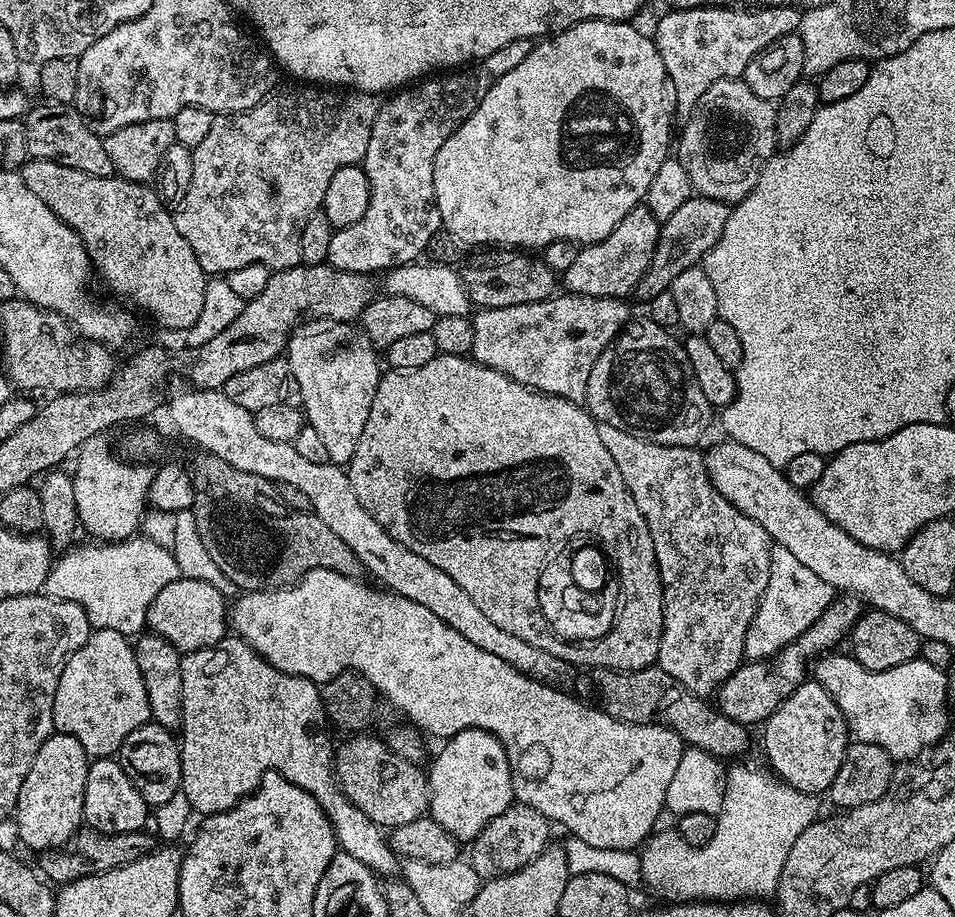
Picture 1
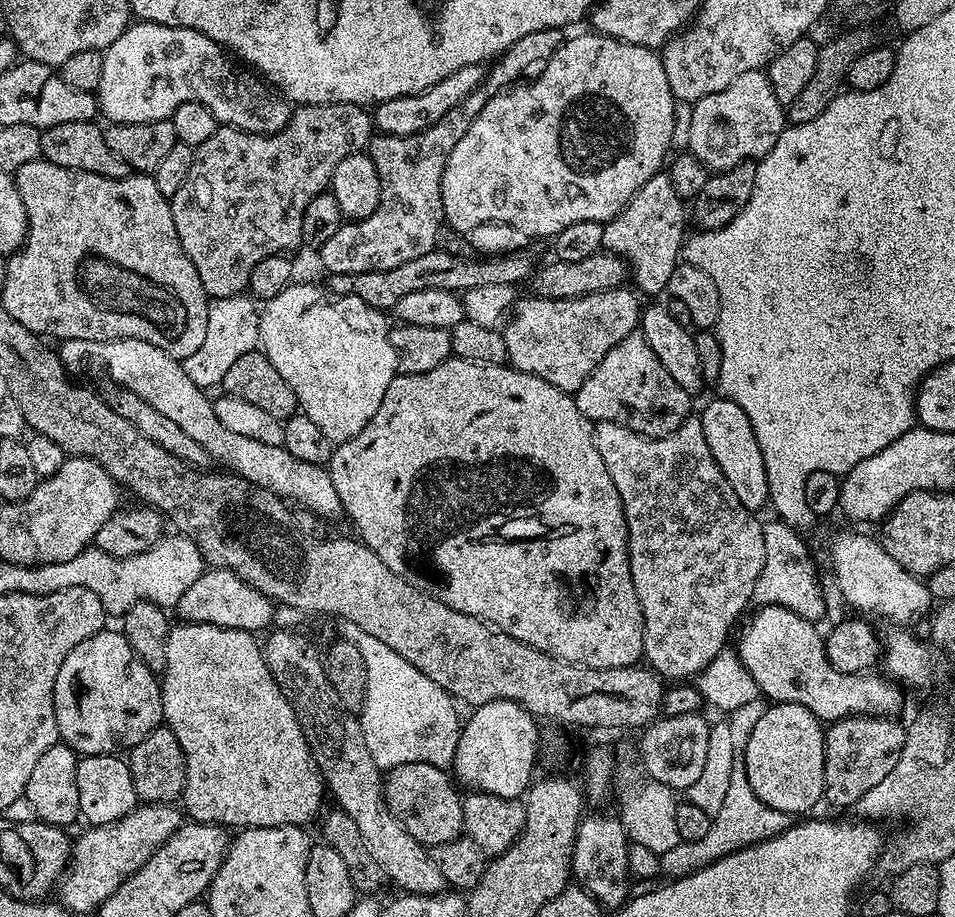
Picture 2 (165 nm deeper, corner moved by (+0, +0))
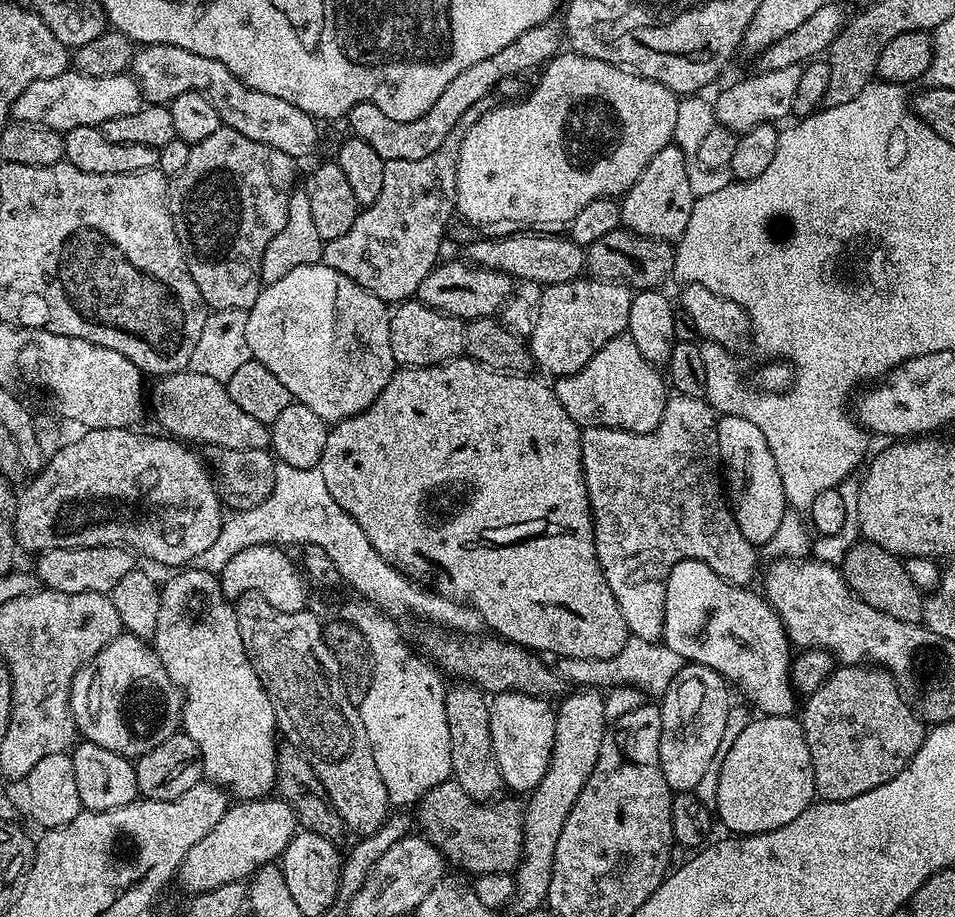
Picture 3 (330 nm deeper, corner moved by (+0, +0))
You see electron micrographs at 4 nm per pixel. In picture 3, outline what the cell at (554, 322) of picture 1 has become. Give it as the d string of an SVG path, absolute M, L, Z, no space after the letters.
M577 278L561 284L549 284L540 293L536 325L528 340L528 348L537 369L549 372L552 378L569 376L586 366L606 342L623 336L630 322L633 289L609 280Z

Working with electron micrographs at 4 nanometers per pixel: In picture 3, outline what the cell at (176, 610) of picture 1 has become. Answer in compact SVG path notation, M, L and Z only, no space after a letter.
M275 544L246 546L246 550L238 550L238 554L234 554L234 558L230 558L230 562L226 562L226 566L218 574L220 588L225 596L235 598L247 592L257 592L262 594L262 598L266 598L270 606L274 606L274 610L282 610L286 614L305 611L309 607L309 585L297 561L292 561L284 552L287 551Z

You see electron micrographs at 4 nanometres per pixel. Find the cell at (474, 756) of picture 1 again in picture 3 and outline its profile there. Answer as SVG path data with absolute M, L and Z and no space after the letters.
M497 692L488 706L494 758L498 762L498 770L502 770L505 785L516 792L531 793L538 782L542 782L550 766L556 714L553 705L546 701L544 696L531 696L525 692Z

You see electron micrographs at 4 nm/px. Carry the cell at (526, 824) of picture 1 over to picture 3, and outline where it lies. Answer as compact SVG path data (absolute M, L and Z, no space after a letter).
M456 682L445 691L444 701L446 724L450 726L450 766L456 784L462 786L470 798L481 802L495 801L506 785L502 770L498 770L490 738L489 697L471 682Z

